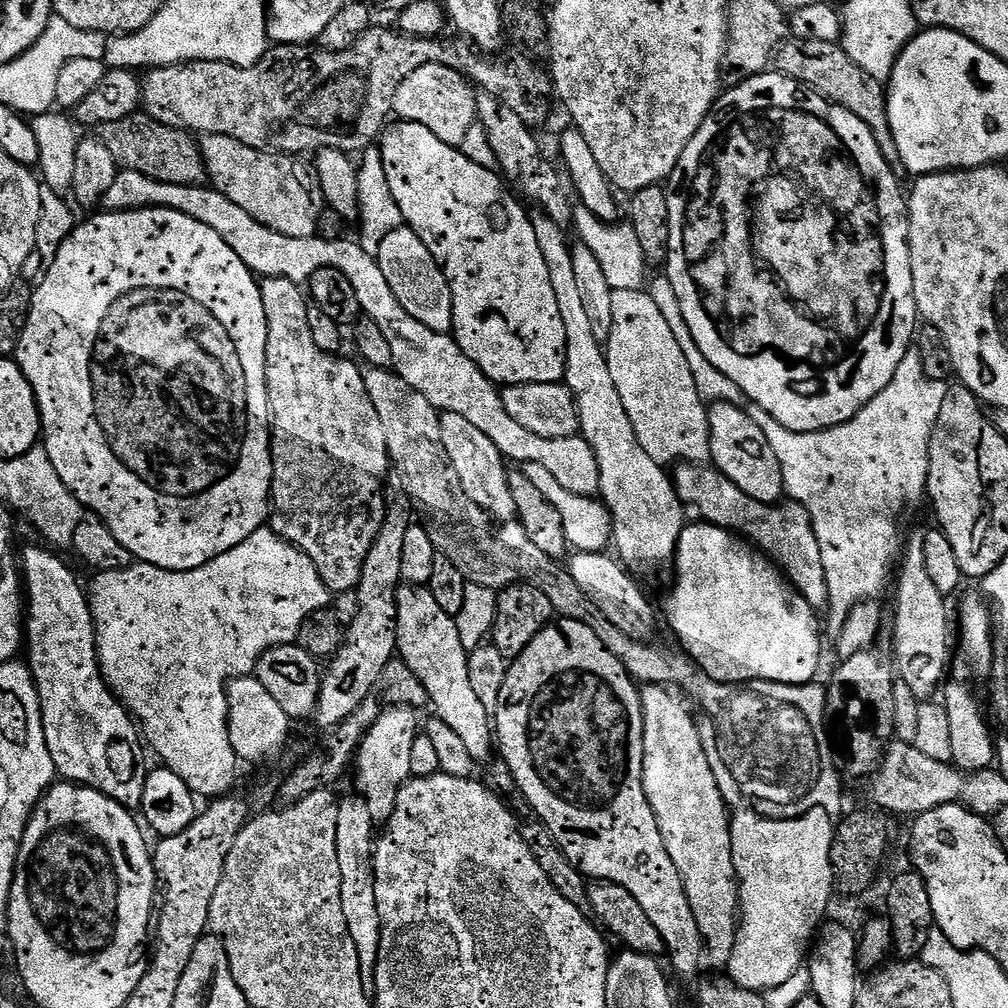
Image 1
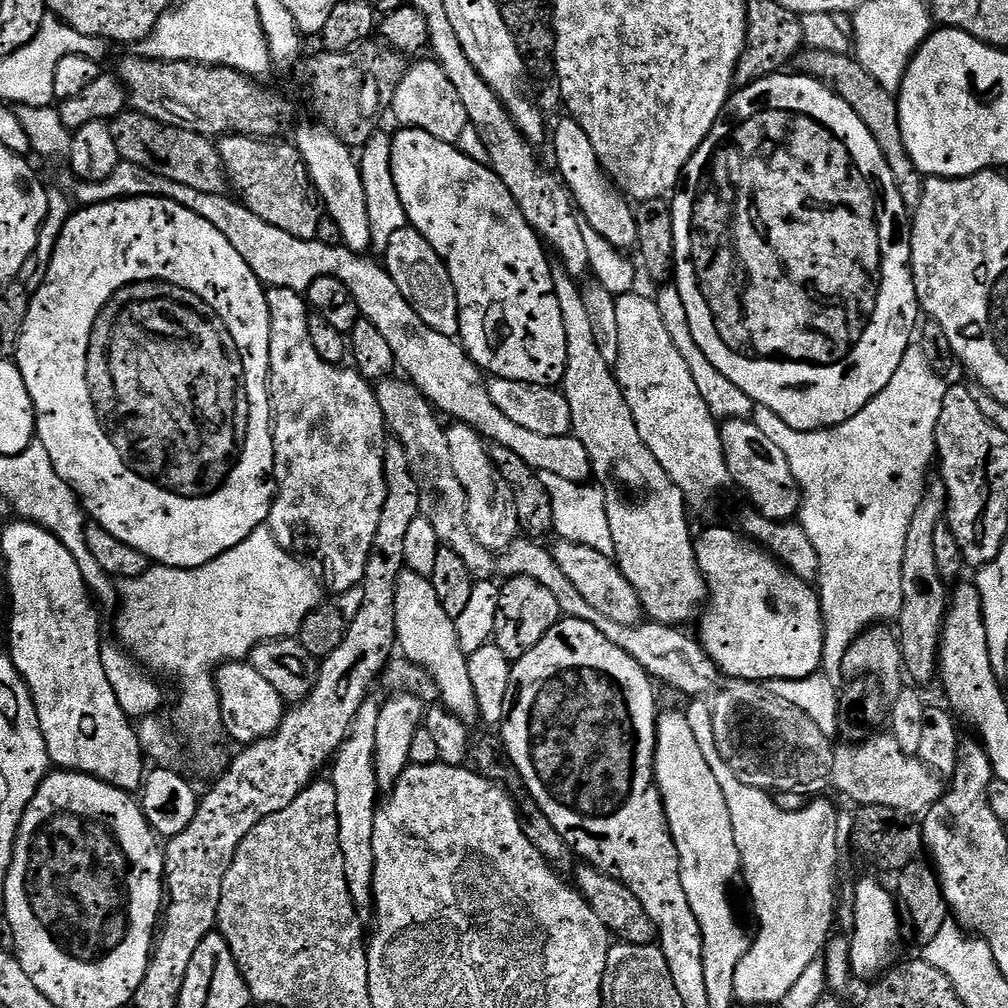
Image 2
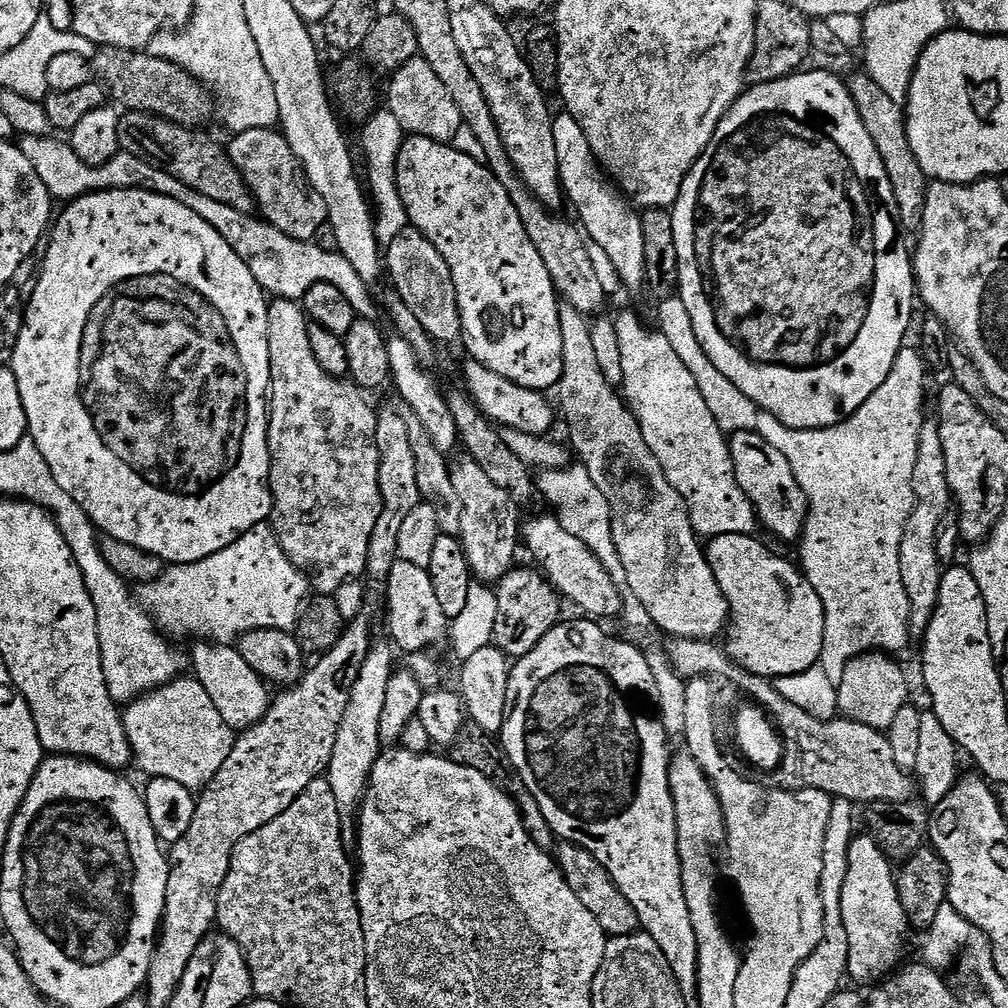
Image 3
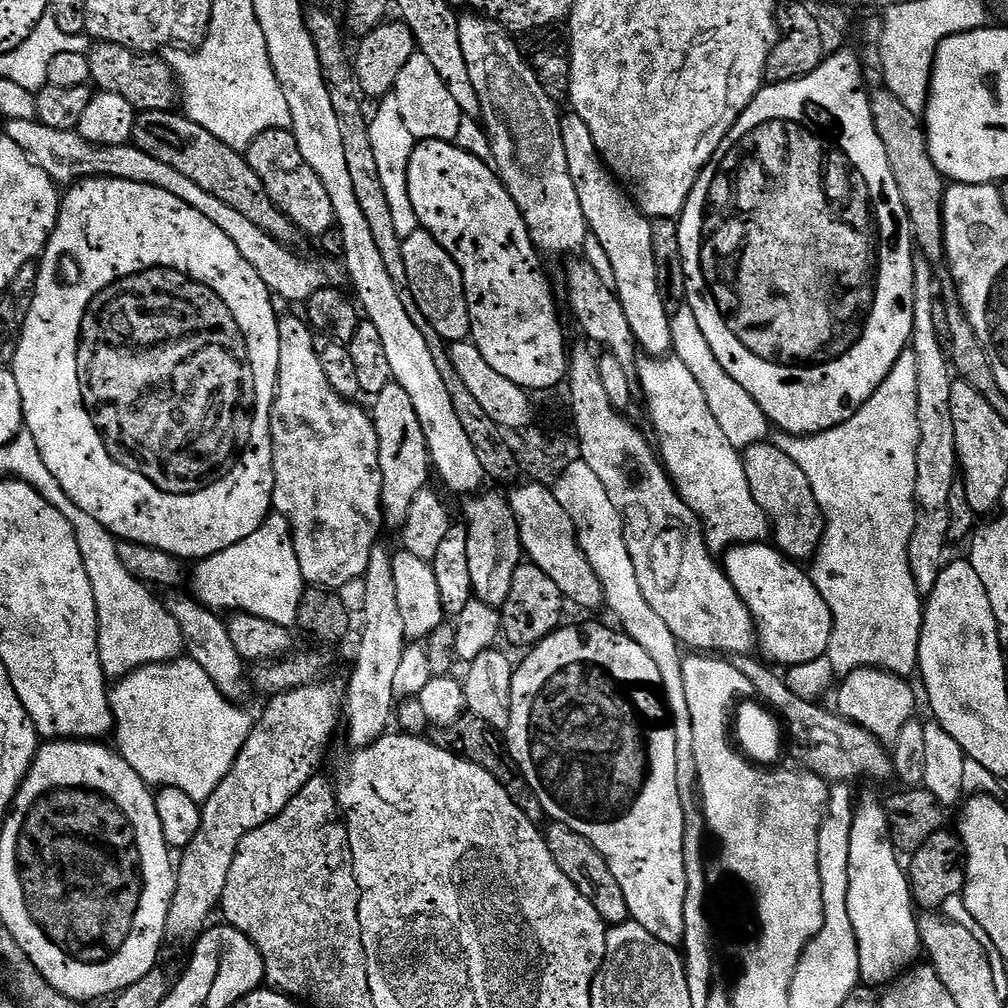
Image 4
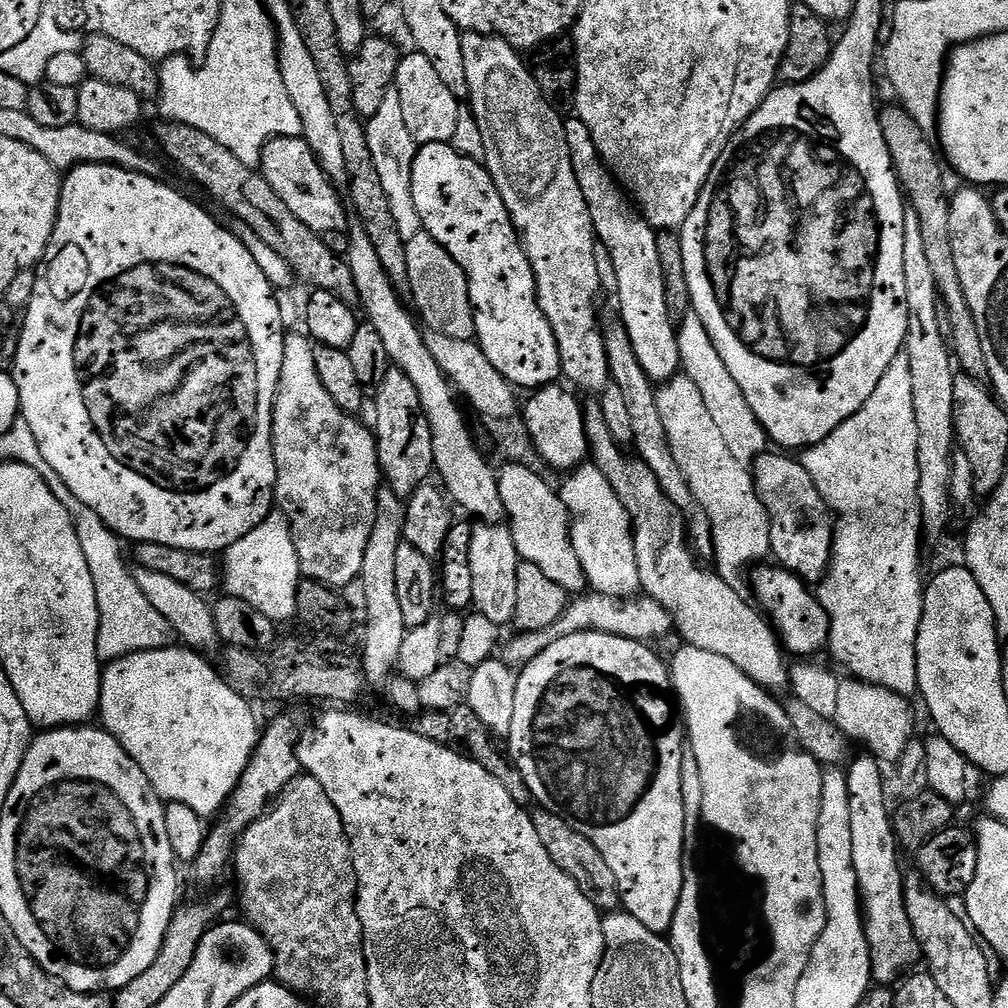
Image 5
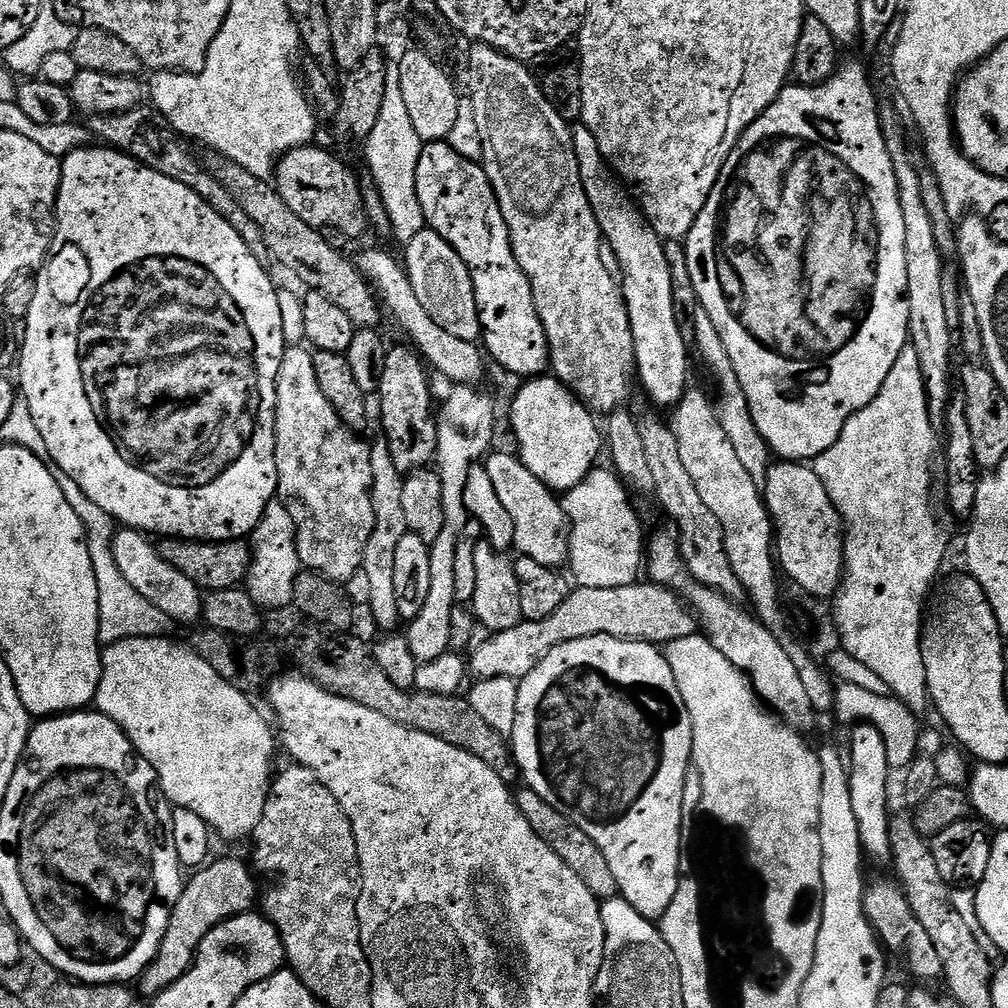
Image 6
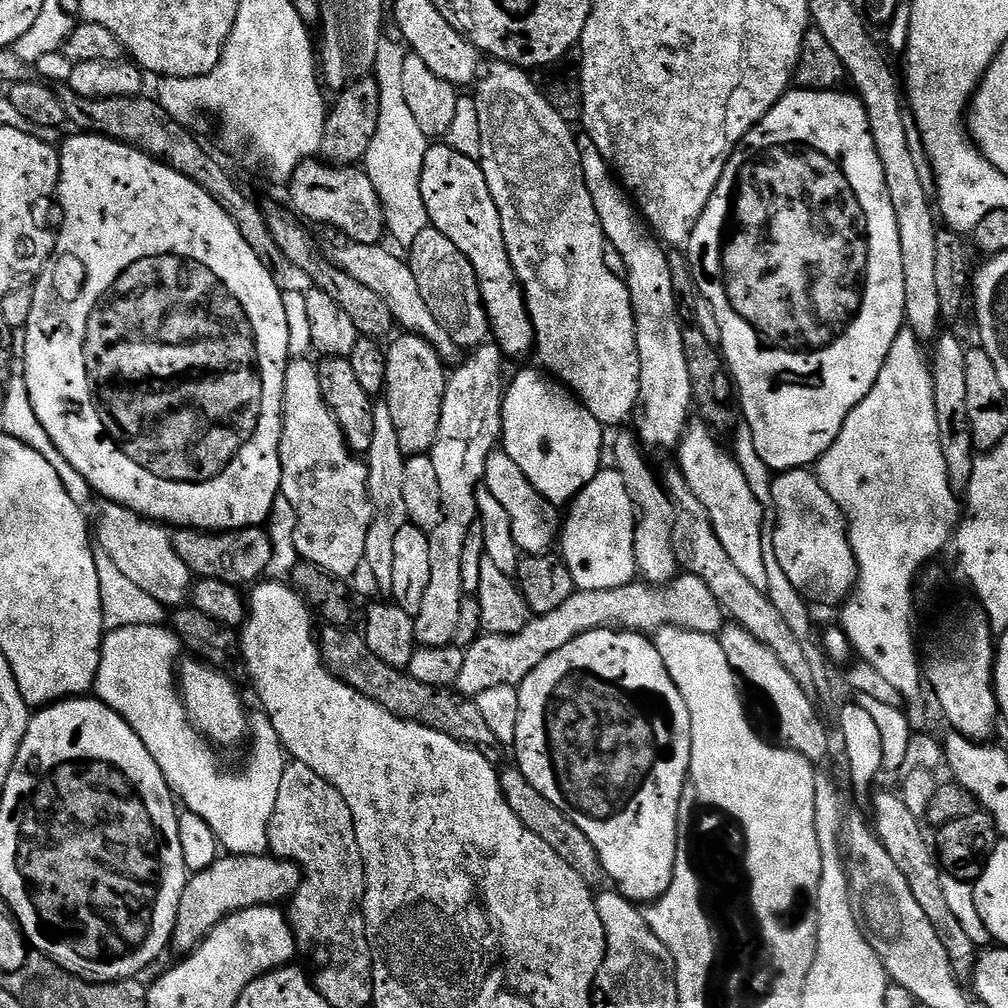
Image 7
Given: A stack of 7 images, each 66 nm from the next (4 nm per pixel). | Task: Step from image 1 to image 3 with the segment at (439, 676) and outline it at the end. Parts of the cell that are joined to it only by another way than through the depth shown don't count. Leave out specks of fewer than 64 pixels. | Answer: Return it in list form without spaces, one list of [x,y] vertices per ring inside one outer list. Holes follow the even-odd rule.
[[[397,560],[386,581],[388,622],[391,643],[404,654],[435,649],[435,644],[445,643],[450,632],[450,621],[442,614],[442,606],[434,595],[434,582],[430,582],[427,568],[414,566],[405,560]]]

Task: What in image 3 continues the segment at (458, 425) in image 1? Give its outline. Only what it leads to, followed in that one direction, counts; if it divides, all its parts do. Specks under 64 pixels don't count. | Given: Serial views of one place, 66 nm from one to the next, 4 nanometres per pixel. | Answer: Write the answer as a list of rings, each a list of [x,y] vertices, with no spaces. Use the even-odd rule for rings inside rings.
[[[471,458],[458,467],[452,468],[454,490],[462,502],[462,522],[460,541],[464,543],[466,558],[472,567],[472,575],[477,581],[495,585],[517,563],[516,543],[522,540],[521,509],[511,501],[510,494],[497,487],[485,471]]]

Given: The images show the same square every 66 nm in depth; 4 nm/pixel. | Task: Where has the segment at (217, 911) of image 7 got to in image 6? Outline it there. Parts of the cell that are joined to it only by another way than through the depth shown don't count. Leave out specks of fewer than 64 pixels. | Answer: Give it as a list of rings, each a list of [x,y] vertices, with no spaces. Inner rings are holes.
[[[232,856],[226,857],[225,860],[214,860],[205,863],[203,867],[193,871],[187,877],[182,894],[172,908],[170,922],[166,926],[166,934],[162,934],[158,954],[138,977],[138,985],[140,984],[138,992],[141,997],[155,998],[161,992],[165,992],[178,978],[185,976],[192,969],[198,950],[206,934],[210,934],[210,930],[214,930],[219,924],[229,920],[231,916],[240,916],[257,907],[257,873]]]

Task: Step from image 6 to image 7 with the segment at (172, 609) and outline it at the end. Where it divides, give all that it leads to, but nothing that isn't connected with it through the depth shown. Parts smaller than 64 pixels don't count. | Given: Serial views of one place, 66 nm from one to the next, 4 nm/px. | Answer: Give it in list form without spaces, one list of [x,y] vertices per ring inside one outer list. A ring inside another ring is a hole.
[[[104,502],[101,505],[100,512],[104,517],[101,518],[100,525],[97,528],[95,525],[94,528],[94,540],[99,551],[105,552],[110,562],[114,562],[114,566],[118,566],[118,570],[122,570],[122,574],[126,574],[126,578],[130,578],[130,582],[138,586],[138,590],[150,594],[150,598],[154,598],[159,604],[183,605],[189,599],[194,577],[186,562],[182,562],[182,558],[174,554],[169,529],[127,511],[120,504]]]

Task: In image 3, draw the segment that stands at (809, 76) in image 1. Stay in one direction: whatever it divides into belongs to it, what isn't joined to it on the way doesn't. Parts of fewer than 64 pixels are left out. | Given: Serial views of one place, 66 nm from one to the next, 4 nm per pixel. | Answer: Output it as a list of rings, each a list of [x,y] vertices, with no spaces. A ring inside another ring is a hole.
[[[859,71],[846,80],[850,94],[854,98],[854,106],[858,106],[858,114],[862,118],[862,126],[866,126],[866,134],[874,138],[874,146],[882,158],[882,166],[886,166],[886,174],[894,190],[894,202],[898,202],[900,222],[905,233],[919,233],[922,216],[926,214],[930,178],[918,164],[918,158],[911,149],[905,105],[890,98],[890,94],[886,94],[886,90],[882,90],[882,86],[878,86],[878,82],[874,82],[874,78],[870,78],[867,71]]]

